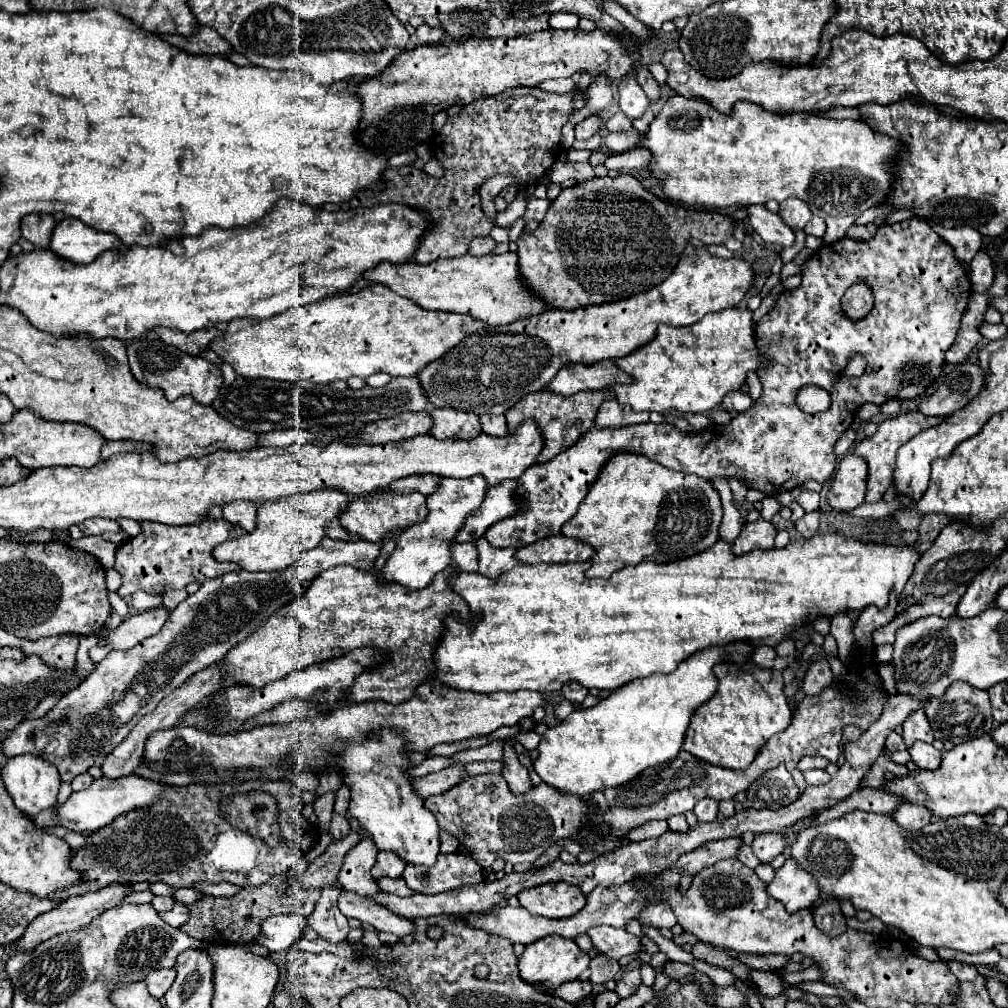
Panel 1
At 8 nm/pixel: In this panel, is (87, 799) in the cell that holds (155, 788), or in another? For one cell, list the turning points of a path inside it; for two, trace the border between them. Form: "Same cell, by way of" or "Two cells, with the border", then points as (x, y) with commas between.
Same cell, by way of (121, 791)

